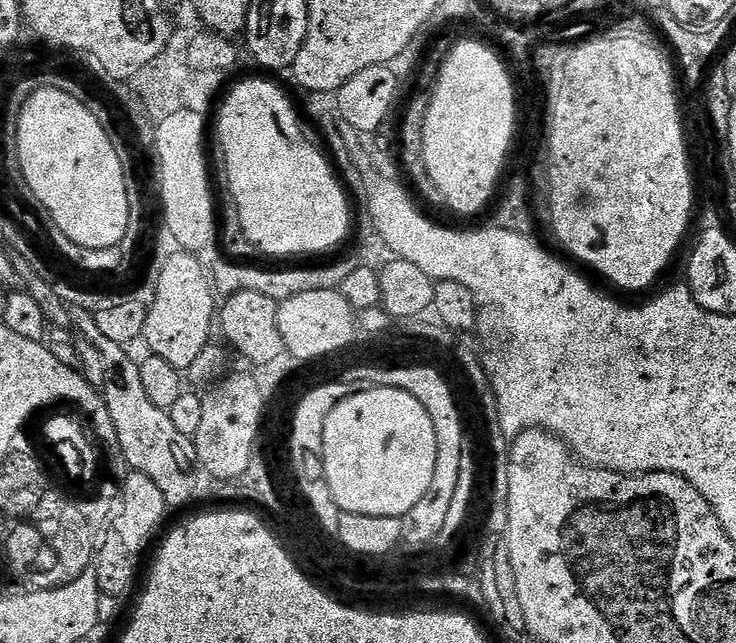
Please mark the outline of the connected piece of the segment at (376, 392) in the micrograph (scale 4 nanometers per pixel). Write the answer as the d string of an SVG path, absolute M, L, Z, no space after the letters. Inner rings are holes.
M383 386L383 388L365 387L363 391L354 393L353 396L348 396L342 402L338 402L338 406L334 406L334 410L330 410L330 414L326 418L326 426L324 427L326 482L330 486L330 494L334 494L334 502L338 502L341 513L349 512L350 514L366 514L367 516L399 516L401 518L407 516L410 510L414 510L414 506L418 506L418 502L422 502L426 490L430 490L430 482L434 482L434 466L437 458L438 442L434 438L434 422L430 418L430 414L422 406L422 402L418 402L418 398L414 398L397 388L389 386Z

